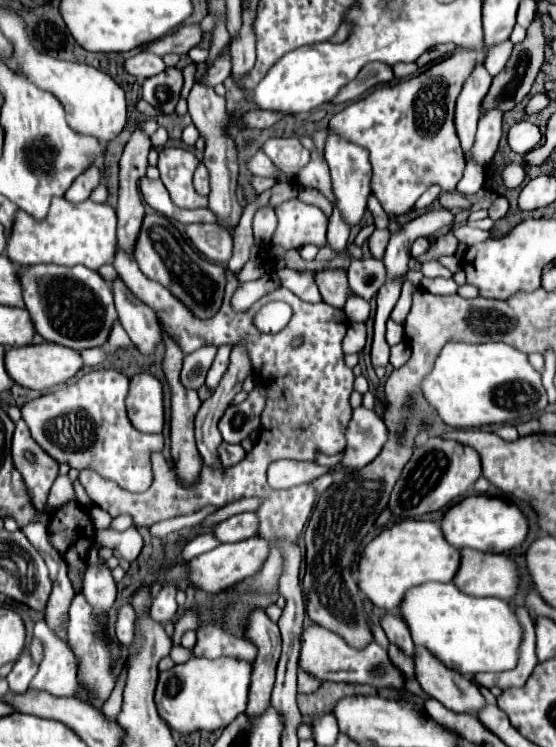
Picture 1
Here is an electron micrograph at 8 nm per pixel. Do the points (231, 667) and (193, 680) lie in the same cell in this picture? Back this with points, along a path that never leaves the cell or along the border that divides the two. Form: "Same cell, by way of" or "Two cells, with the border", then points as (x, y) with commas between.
Same cell, by way of (211, 673)

